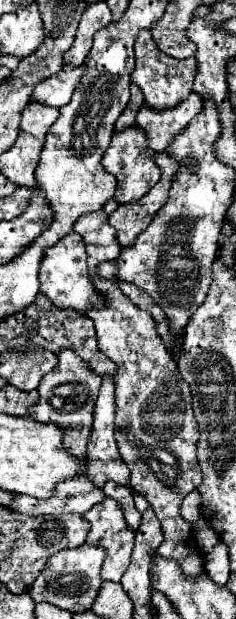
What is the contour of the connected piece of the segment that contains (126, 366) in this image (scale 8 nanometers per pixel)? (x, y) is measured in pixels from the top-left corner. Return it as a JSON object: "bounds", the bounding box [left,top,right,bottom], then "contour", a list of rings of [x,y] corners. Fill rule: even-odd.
{"bounds":[73,210,203,580],"contour":[[[103,210],[85,214],[79,218],[79,222],[75,222],[73,230],[85,240],[95,284],[103,290],[103,294],[107,294],[107,298],[111,298],[111,306],[107,306],[107,310],[95,310],[95,314],[89,314],[89,318],[95,322],[99,350],[119,366],[115,376],[115,438],[119,454],[131,470],[129,486],[139,490],[149,500],[161,522],[165,540],[157,548],[159,556],[175,560],[181,566],[183,576],[187,580],[195,580],[203,574],[203,558],[193,544],[191,524],[183,520],[179,510],[183,498],[197,488],[203,478],[197,462],[199,430],[193,416],[189,384],[181,378],[177,362],[157,336],[151,314],[127,300],[119,286],[113,282],[103,282],[103,278],[95,276],[95,266],[99,262],[119,258],[121,254],[121,246],[117,242],[115,228],[109,224],[109,216]]]}

